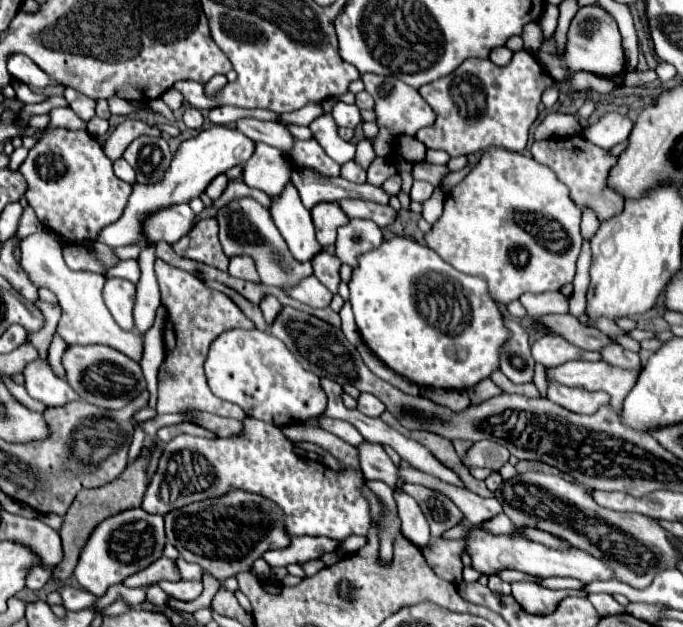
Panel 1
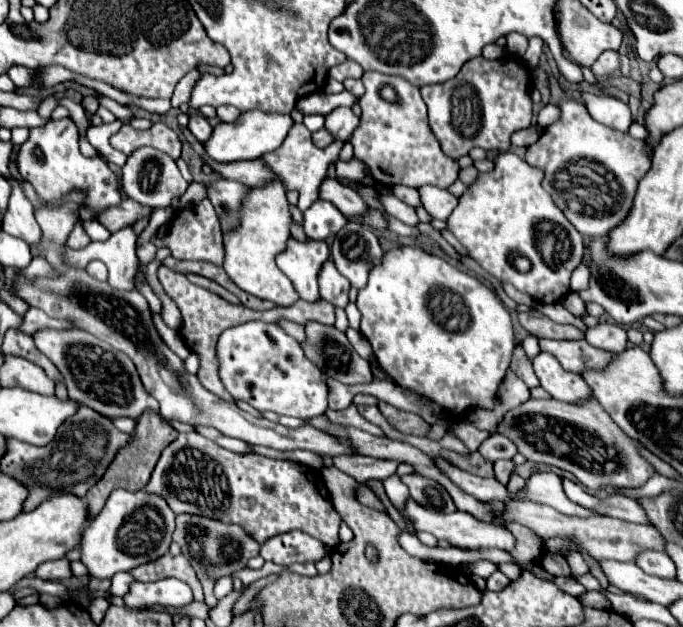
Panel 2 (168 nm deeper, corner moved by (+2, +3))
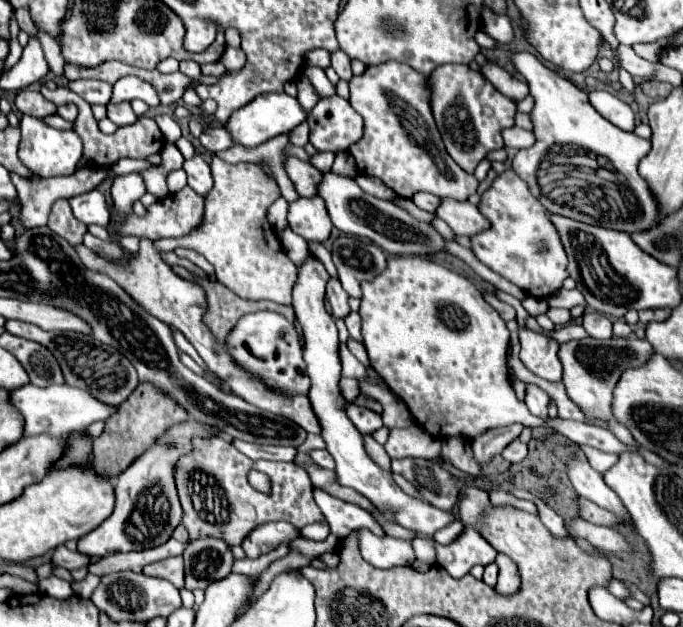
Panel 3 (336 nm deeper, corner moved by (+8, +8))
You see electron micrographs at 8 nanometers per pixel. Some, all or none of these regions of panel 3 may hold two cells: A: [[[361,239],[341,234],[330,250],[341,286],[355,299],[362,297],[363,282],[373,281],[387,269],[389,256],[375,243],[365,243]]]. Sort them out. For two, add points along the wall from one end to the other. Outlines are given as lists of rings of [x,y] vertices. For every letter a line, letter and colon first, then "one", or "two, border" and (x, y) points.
A: one

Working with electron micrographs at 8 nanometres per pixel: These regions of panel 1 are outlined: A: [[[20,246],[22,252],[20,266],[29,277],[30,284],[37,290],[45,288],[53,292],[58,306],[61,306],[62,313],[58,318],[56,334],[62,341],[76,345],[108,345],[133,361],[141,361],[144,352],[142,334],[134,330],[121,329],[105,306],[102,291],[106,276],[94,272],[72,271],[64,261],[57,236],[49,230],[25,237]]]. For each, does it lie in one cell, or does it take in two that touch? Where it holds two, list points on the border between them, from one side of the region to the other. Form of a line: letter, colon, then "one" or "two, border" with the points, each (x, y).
A: one

